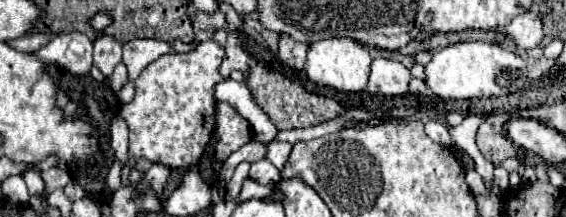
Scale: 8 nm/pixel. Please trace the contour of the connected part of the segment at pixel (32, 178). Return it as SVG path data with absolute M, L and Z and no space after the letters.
M27 170L23 178L25 178L25 182L27 182L29 194L41 194L41 192L45 192L45 182L43 182L43 178L41 178L39 172Z

